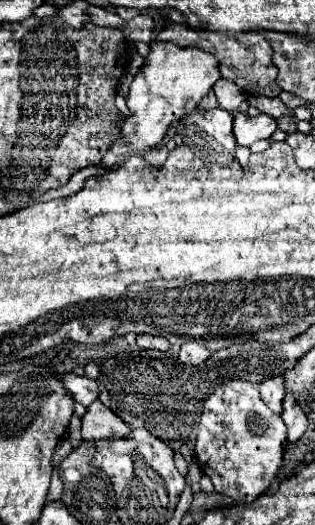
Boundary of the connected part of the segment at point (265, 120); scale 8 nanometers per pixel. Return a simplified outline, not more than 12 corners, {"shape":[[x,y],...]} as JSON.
{"shape":[[233,111],[237,145],[269,139],[277,121],[269,115]]}

